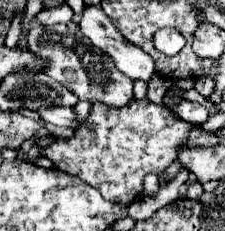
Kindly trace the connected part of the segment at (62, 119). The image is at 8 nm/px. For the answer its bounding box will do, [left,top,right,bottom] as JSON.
[38,107,74,127]

